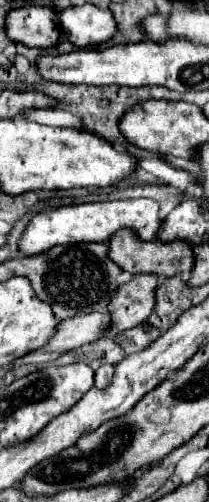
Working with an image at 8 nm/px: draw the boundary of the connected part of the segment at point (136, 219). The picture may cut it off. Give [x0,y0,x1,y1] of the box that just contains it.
[20,200,162,256]

